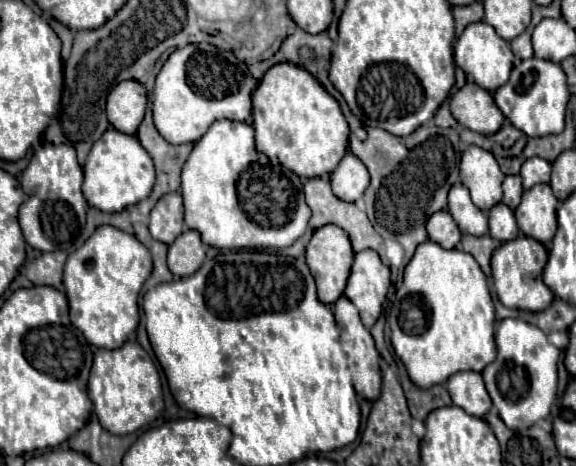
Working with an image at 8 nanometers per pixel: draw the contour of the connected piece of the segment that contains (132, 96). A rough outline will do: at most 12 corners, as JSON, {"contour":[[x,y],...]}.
{"contour":[[119,83],[107,97],[109,123],[135,135],[147,111],[145,87]]}

